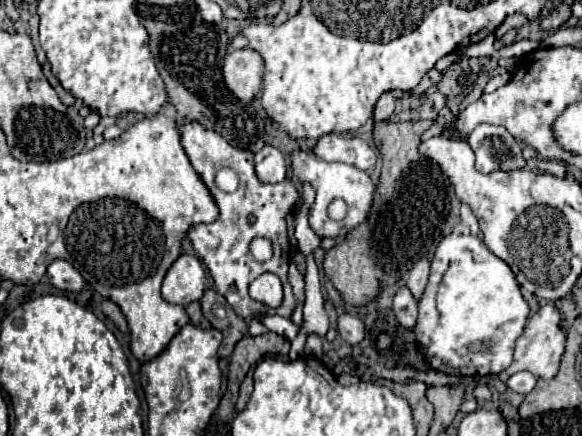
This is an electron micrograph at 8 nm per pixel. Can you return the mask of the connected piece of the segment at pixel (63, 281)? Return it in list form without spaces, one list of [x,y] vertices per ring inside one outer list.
[[[54,260],[48,266],[48,278],[52,286],[56,286],[58,290],[80,292],[84,286],[84,278],[80,276],[80,272],[76,272],[76,268],[66,260]]]

